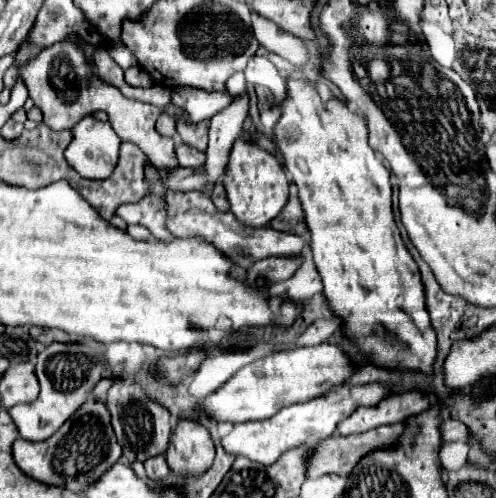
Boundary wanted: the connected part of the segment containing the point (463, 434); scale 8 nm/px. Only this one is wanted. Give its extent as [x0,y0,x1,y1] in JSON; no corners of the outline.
[442,420,468,442]

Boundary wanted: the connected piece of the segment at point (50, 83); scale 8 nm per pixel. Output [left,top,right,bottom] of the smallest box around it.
[22,40,180,168]

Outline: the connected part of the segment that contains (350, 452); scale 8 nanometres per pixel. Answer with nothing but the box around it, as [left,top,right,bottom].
[306,424,404,478]

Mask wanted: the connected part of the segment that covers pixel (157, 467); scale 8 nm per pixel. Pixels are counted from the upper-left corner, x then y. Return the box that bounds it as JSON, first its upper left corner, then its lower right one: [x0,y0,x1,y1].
[144,456,170,482]

